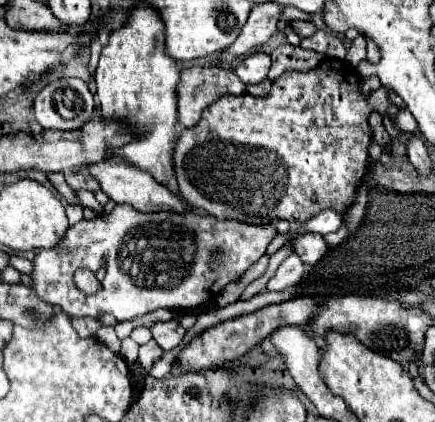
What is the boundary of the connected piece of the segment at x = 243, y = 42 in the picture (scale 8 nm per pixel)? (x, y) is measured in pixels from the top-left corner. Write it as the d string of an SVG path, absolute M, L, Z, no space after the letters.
M274 2L252 6L248 22L240 30L240 36L234 40L234 44L228 50L224 50L224 62L230 62L232 58L246 54L254 46L264 44L278 30L282 12L284 8L276 6Z

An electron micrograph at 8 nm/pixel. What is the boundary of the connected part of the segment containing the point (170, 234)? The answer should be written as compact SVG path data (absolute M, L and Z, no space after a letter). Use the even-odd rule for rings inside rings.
M116 204L110 214L96 216L94 220L82 220L76 226L70 226L64 242L60 246L54 246L52 250L40 250L34 258L34 272L32 282L36 294L50 302L60 306L70 316L92 316L96 318L100 312L110 312L116 316L118 322L134 320L138 316L144 316L156 308L178 308L178 310L194 310L204 304L208 304L212 298L216 298L224 286L238 280L268 248L268 244L278 234L274 224L244 224L236 220L218 220L206 214L200 214L198 210L188 210L186 214L178 212L138 212L132 210L132 206ZM212 250L222 250L222 266L212 270L210 268L210 254ZM106 260L106 276L102 280L102 292L94 296L84 296L72 280L72 274L76 268L84 266L90 270L98 270L100 262Z

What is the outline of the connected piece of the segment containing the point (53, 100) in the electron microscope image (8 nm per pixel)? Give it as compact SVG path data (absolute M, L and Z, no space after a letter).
M62 78L46 84L34 98L34 114L46 130L78 130L90 118L94 98L80 78Z

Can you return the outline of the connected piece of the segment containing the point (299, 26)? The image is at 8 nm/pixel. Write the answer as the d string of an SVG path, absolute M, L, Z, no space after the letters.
M294 20L294 22L292 22L292 28L294 28L294 32L296 32L300 38L308 38L308 36L312 36L312 34L318 30L312 22L304 22L304 20Z

